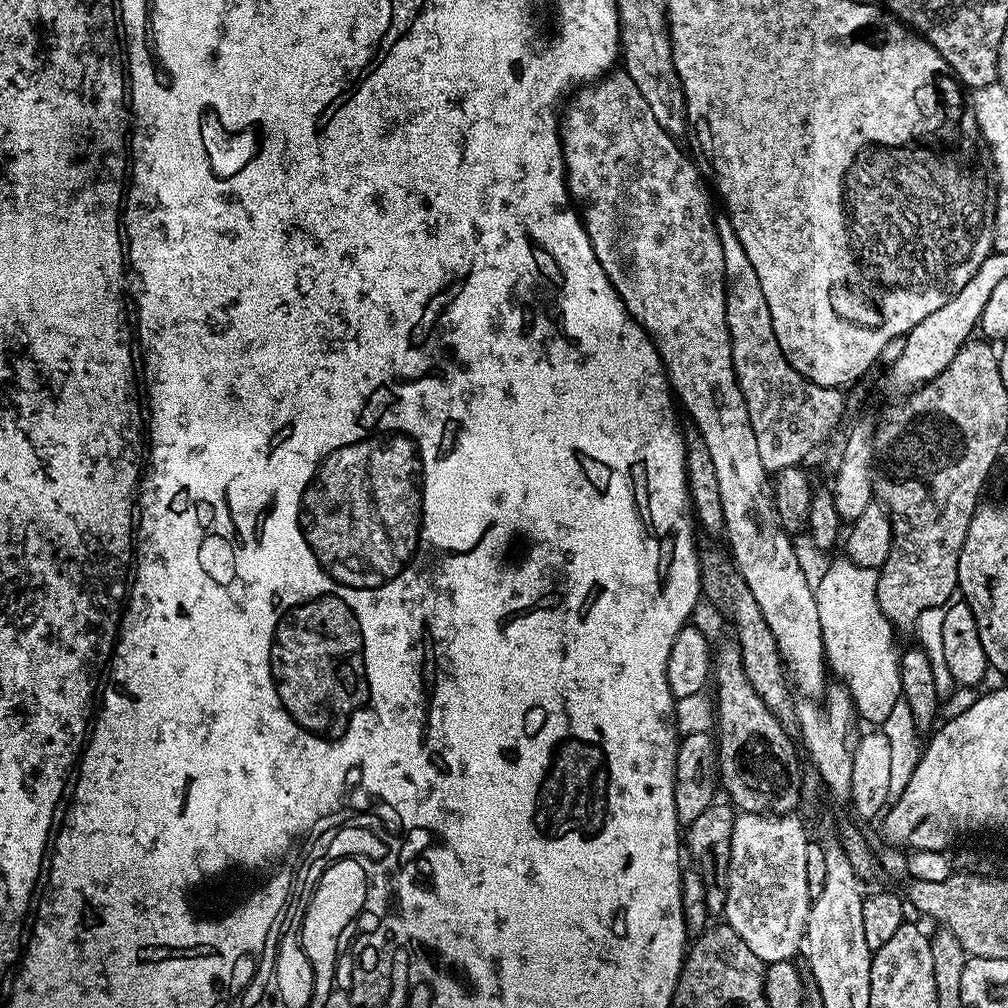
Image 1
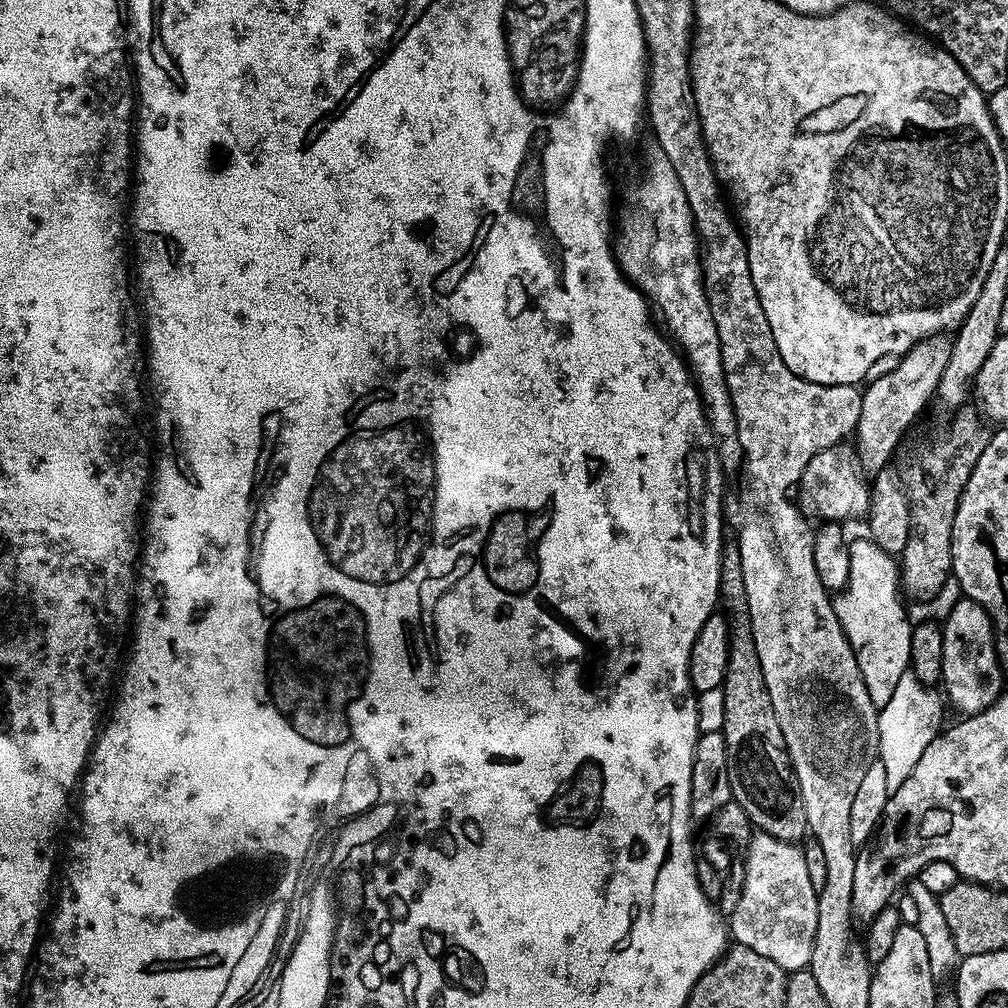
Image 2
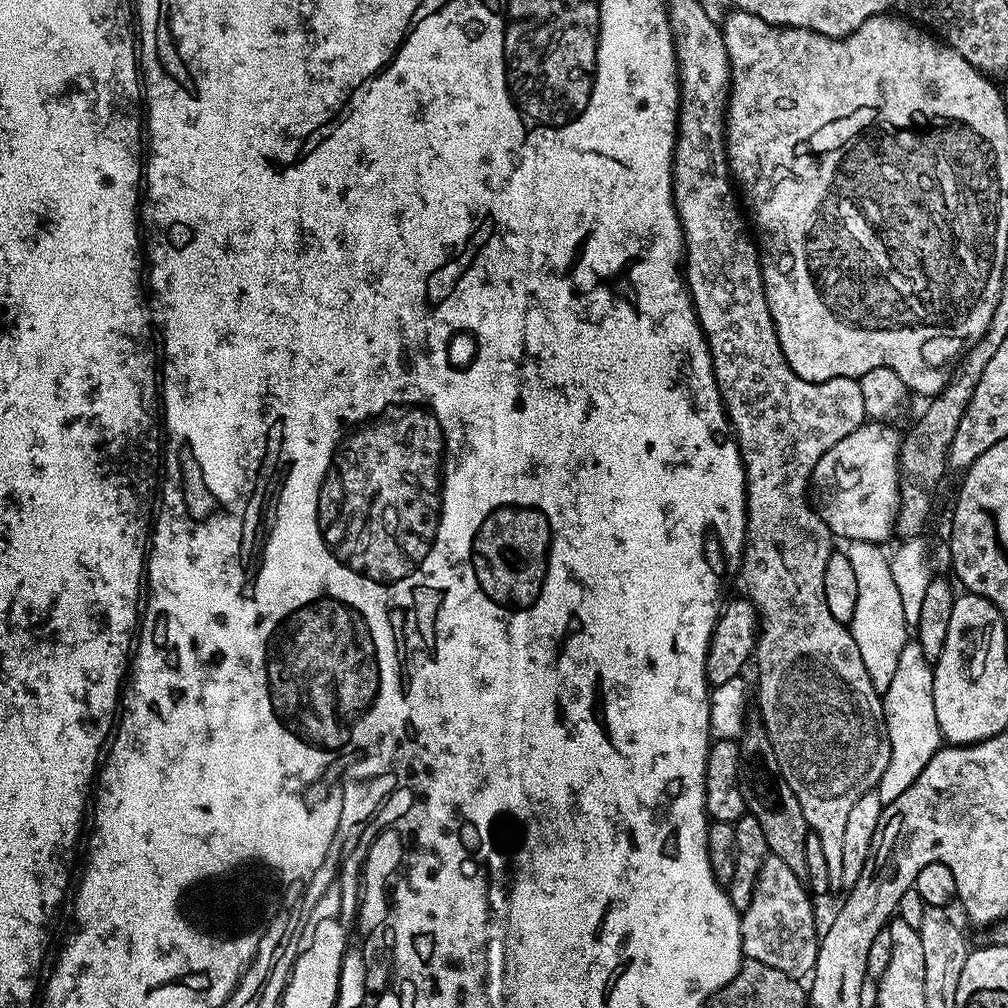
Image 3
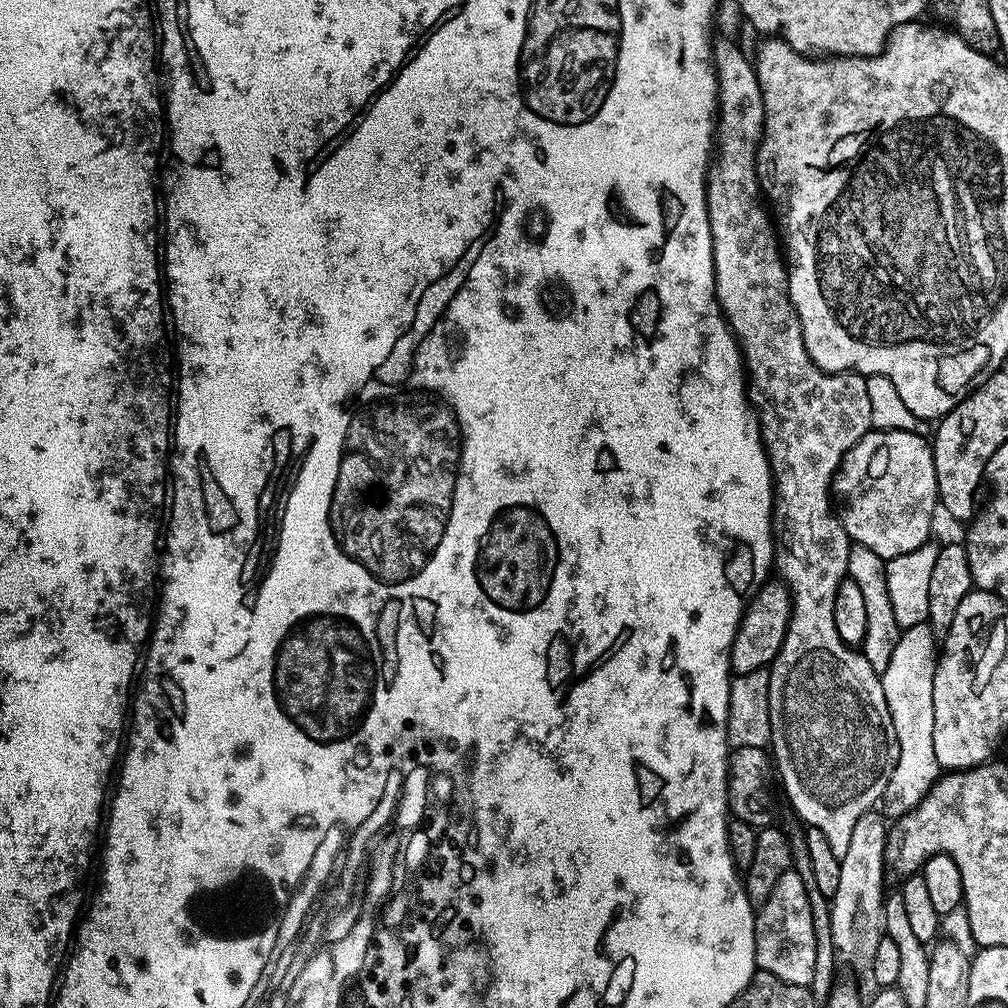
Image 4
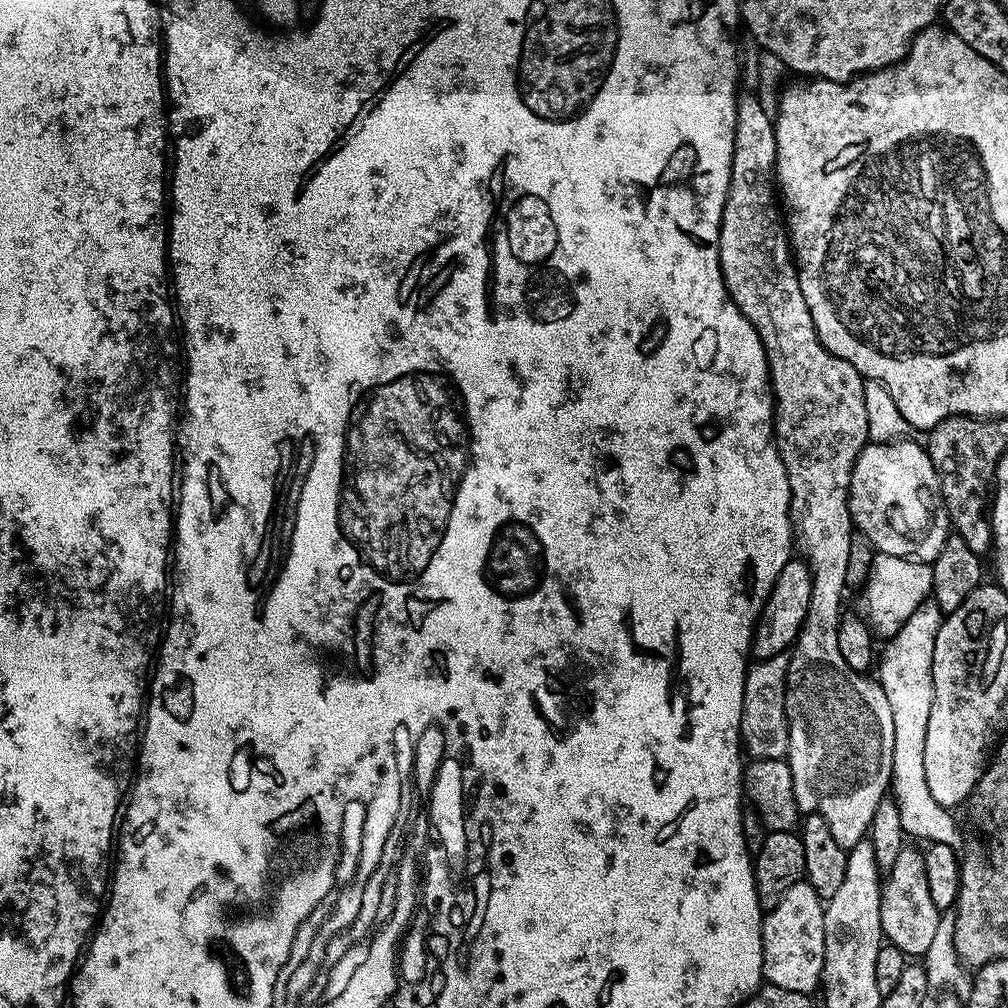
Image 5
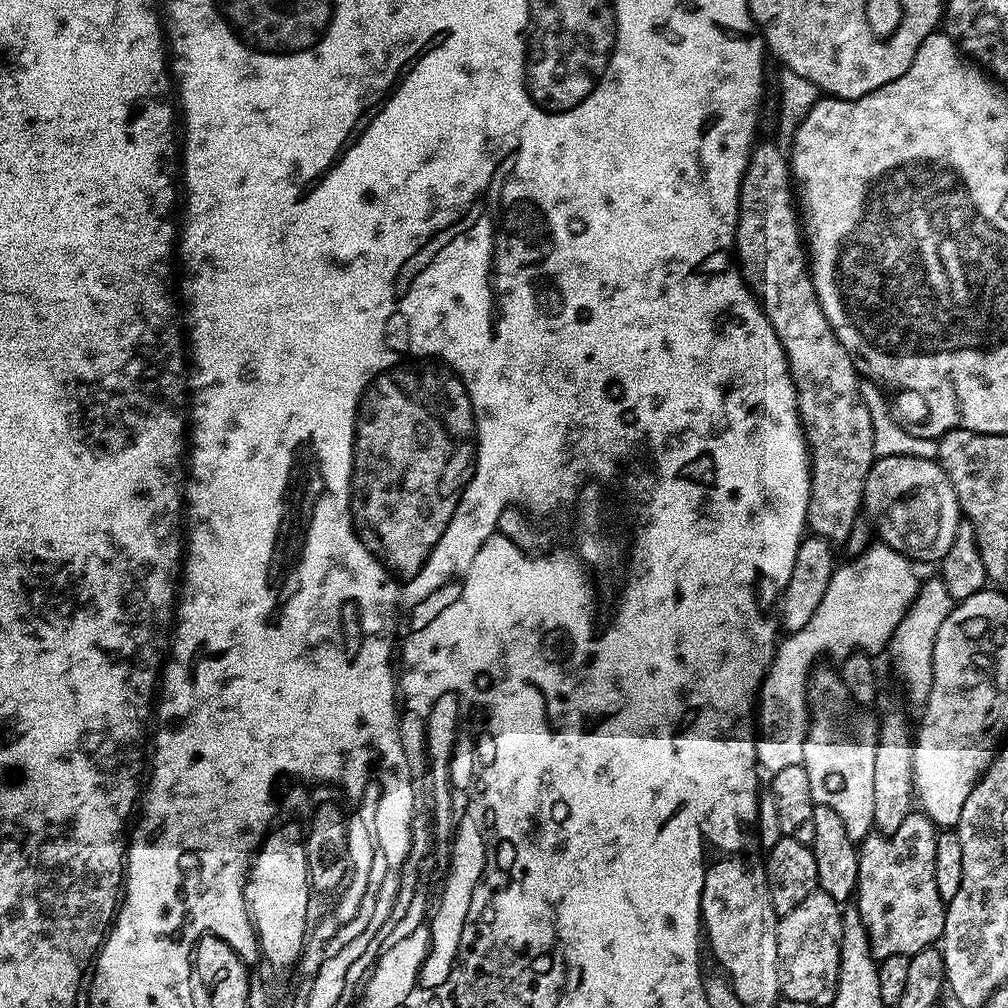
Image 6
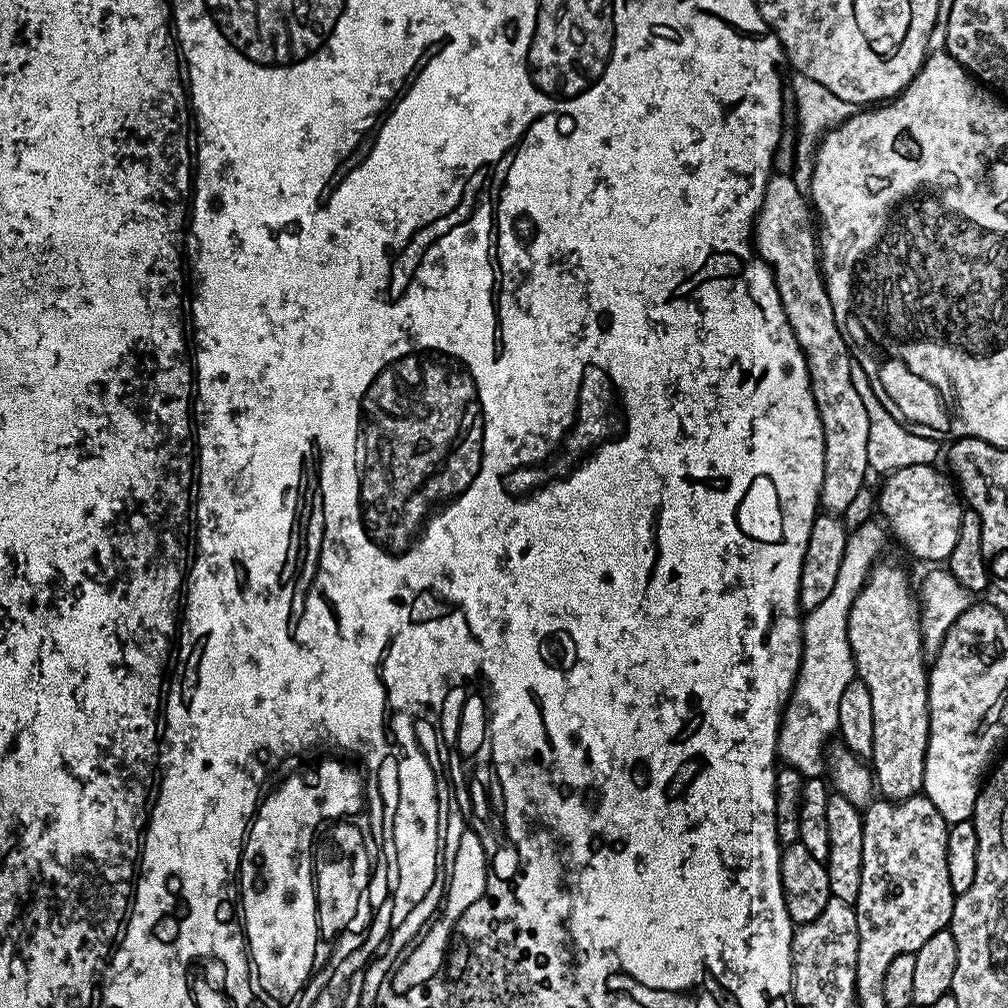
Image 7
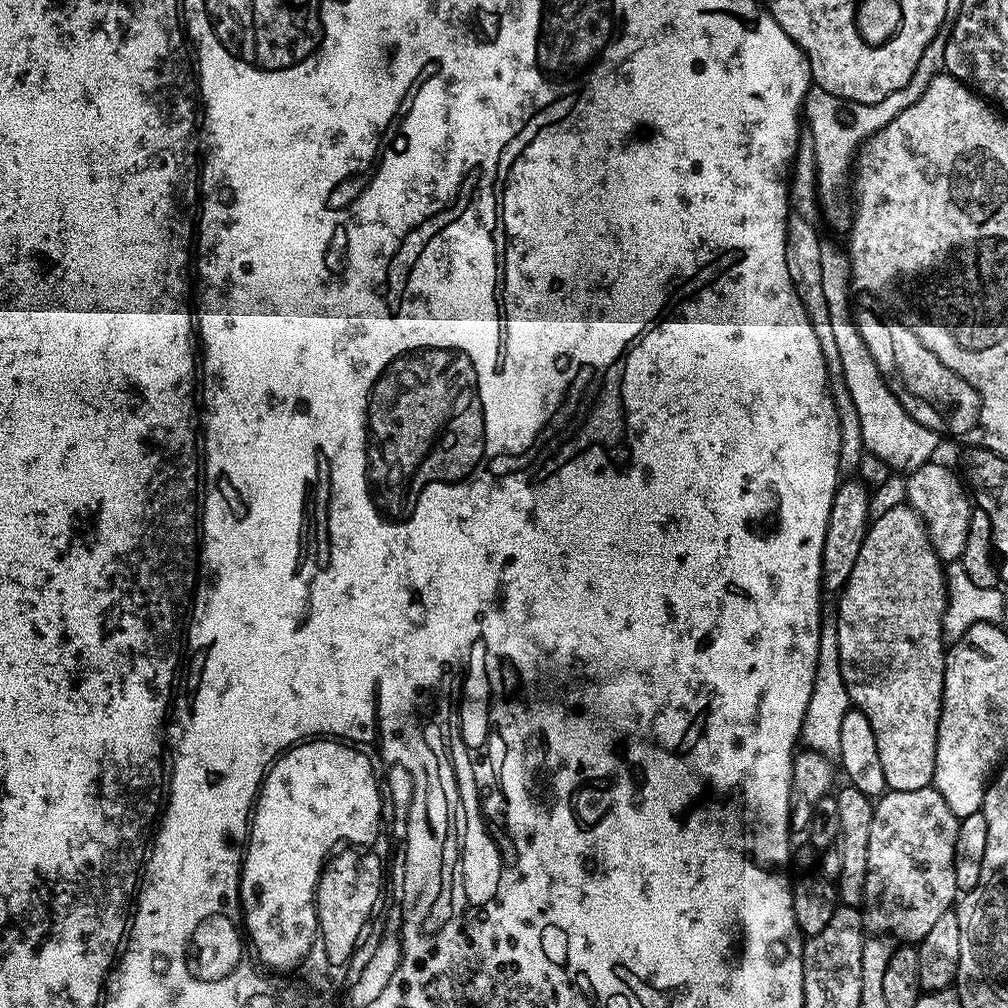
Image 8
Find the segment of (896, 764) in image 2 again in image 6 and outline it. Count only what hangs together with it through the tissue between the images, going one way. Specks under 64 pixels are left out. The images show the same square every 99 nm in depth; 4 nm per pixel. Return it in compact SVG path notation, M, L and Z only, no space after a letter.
M939 578L925 579L914 602L906 610L902 622L898 622L898 630L894 630L892 635L892 660L900 667L900 676L904 679L904 692L908 695L909 702L916 706L923 706L928 701L934 678L934 638L938 638L938 626L946 622L953 607L954 601L950 590L946 590L946 582Z

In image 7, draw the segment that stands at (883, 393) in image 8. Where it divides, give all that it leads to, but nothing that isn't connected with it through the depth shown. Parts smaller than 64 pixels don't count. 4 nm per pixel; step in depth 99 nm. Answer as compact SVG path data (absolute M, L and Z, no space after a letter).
M858 362L853 363L851 368L851 381L858 388L858 394L865 403L870 419L869 445L866 446L866 452L868 466L873 473L887 474L896 472L898 469L905 469L906 466L935 465L937 463L938 454L940 452L941 455L942 452L941 443L934 439L922 438L921 435L914 435L912 430L902 423L887 406L873 382L871 373L869 376L865 368Z

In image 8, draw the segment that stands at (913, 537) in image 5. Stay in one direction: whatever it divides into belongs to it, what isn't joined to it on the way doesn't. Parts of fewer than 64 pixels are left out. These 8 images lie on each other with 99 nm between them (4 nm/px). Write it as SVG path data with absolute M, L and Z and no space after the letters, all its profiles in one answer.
M931 462L914 469L907 477L907 503L923 518L924 525L928 527L930 542L944 562L959 561L962 550L966 550L970 514L974 507L966 491L965 481L957 473L956 476L946 465Z

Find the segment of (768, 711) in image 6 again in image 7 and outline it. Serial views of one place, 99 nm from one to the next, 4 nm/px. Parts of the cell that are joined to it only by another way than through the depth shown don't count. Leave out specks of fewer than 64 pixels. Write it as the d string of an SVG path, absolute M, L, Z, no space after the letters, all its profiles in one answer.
M876 518L851 529L834 590L830 590L829 596L803 617L804 653L796 684L792 687L792 694L780 718L776 751L787 767L798 770L805 778L825 775L828 739L835 737L838 732L838 705L842 703L846 686L857 679L856 662L852 659L852 647L848 641L848 615L874 565L883 557L880 555L884 552L887 540L890 540L889 533Z

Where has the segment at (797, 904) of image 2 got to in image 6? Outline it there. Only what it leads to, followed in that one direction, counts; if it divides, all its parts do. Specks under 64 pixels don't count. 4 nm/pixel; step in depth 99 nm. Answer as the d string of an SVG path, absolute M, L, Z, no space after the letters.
M815 891L790 914L776 921L778 962L783 995L794 1002L810 1002L814 1006L831 1005L840 973L840 947L844 933L841 905L830 894Z

